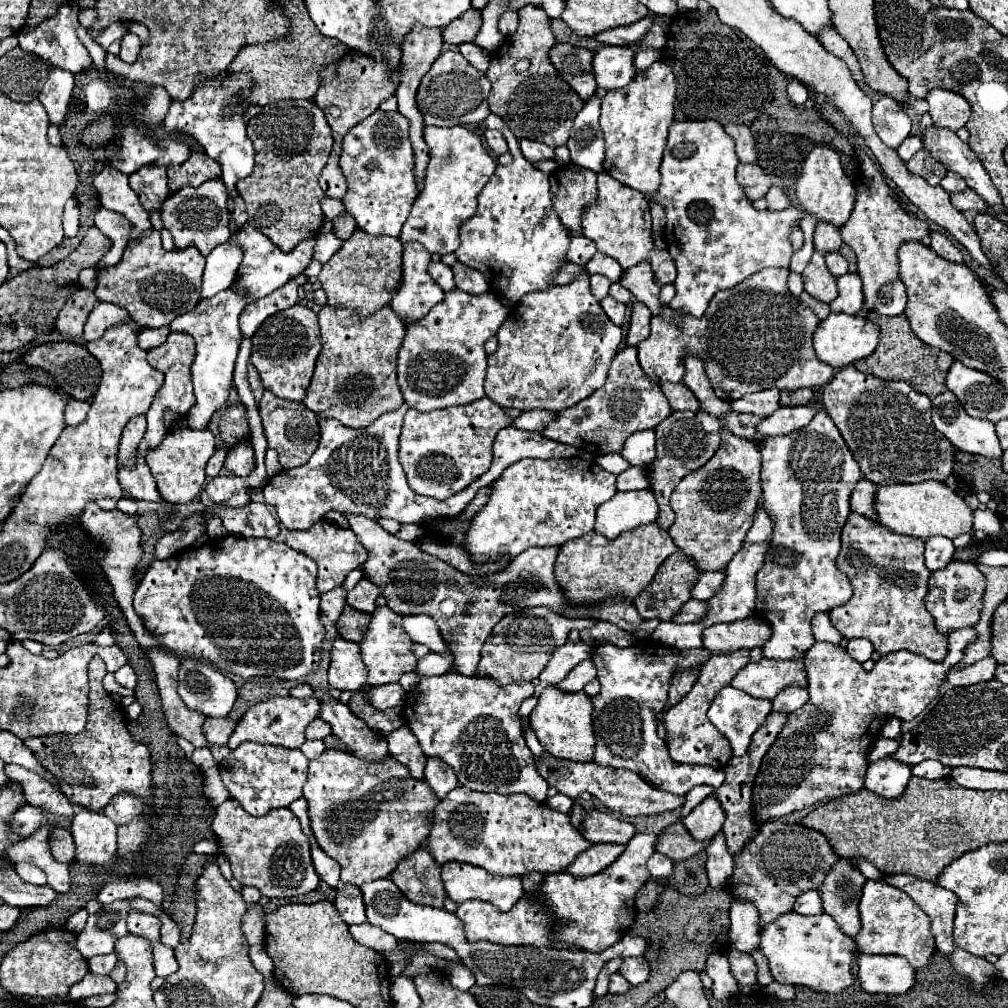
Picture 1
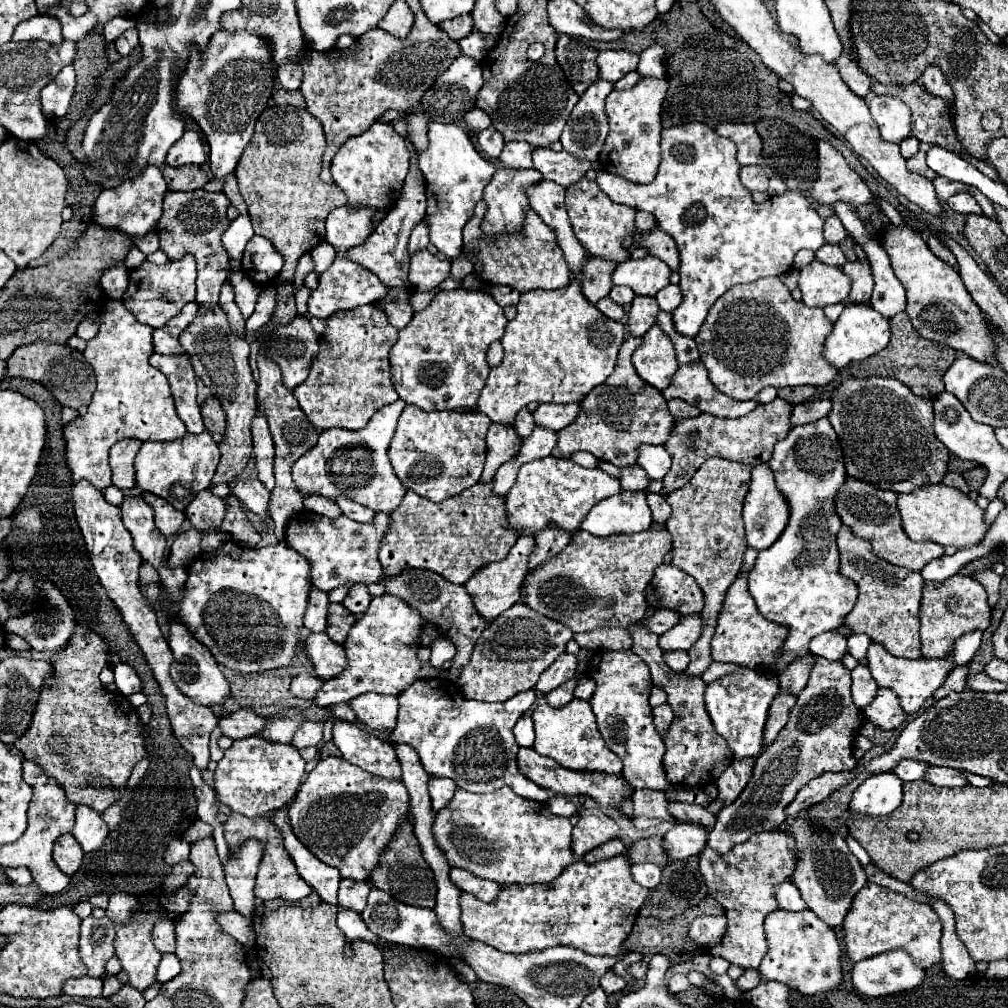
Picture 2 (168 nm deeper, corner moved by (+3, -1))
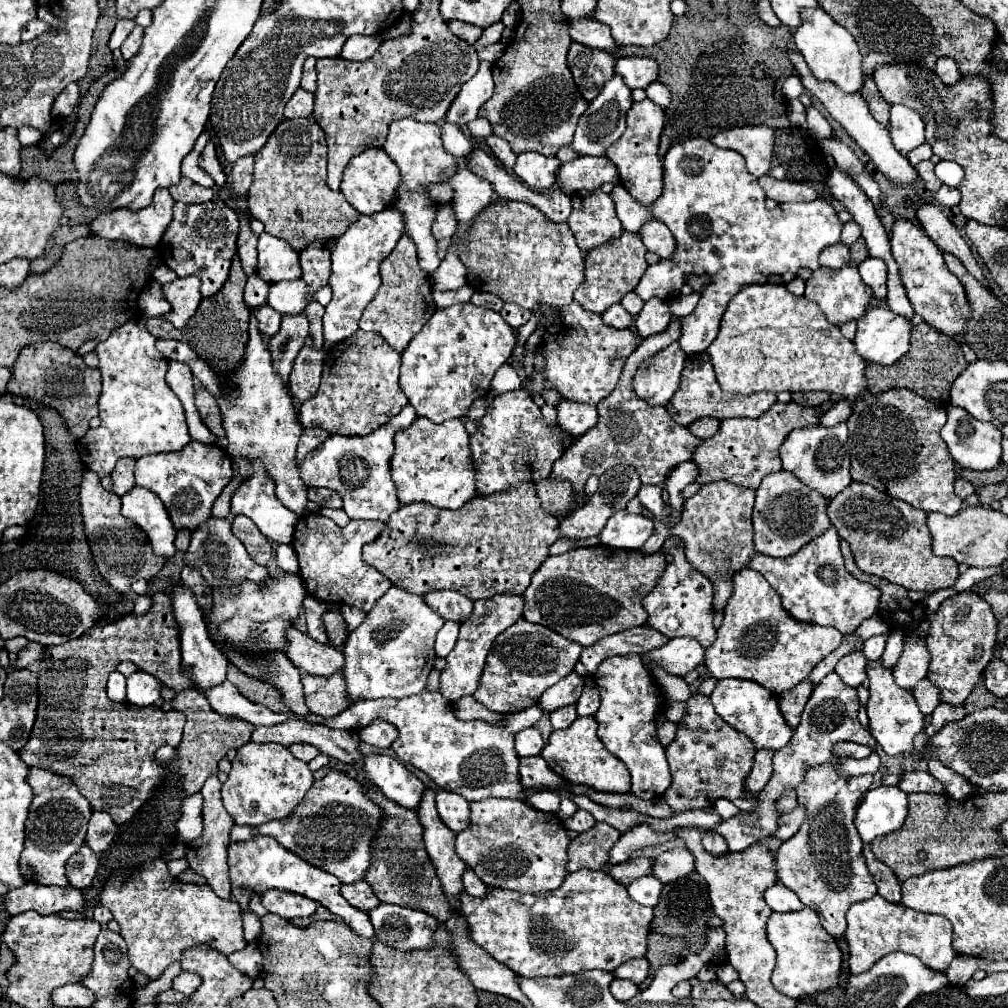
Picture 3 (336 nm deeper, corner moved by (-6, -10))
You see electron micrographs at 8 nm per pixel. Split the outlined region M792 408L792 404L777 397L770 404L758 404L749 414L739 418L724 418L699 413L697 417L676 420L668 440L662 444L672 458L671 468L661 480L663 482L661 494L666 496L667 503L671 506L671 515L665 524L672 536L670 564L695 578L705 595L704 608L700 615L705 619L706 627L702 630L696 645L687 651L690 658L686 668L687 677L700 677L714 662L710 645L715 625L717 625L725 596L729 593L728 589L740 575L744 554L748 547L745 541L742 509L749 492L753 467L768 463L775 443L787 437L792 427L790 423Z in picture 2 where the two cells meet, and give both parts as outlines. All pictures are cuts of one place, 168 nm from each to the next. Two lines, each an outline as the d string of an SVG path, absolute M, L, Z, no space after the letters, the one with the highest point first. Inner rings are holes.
M777 397L770 404L758 404L749 414L739 418L724 418L699 413L697 417L676 420L668 440L662 444L671 455L672 463L667 475L661 480L663 482L661 494L667 497L667 494L682 488L701 467L701 464L712 457L725 458L751 467L768 463L775 443L787 437L787 433L791 430L792 408L792 404Z
M712 457L701 464L701 467L696 470L687 484L667 494L666 497L667 503L671 506L671 515L665 524L667 531L672 536L670 564L695 578L697 585L699 585L699 588L701 588L705 595L704 608L701 610L700 615L705 619L706 627L702 630L701 637L699 637L696 645L693 645L687 651L690 658L689 665L686 668L687 677L700 677L709 668L709 665L714 662L710 645L715 625L717 625L725 596L729 593L728 589L734 580L737 579L738 575L740 575L744 554L748 547L745 541L742 509L744 500L749 492L752 473L753 467L747 464L725 458Z

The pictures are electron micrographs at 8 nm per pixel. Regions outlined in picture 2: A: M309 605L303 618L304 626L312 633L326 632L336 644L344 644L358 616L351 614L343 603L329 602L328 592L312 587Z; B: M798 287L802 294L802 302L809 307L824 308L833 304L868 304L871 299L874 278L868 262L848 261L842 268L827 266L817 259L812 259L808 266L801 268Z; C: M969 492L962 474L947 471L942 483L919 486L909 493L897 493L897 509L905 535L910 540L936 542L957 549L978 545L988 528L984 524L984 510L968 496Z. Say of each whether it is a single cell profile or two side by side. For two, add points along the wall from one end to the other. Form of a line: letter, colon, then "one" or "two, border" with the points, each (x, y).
A: two, border (331, 603), (328, 606), (325, 631)
B: two, border (842, 268), (842, 271), (850, 279), (850, 290), (845, 300), (846, 303)
C: two, border (942, 483), (956, 487), (967, 494)

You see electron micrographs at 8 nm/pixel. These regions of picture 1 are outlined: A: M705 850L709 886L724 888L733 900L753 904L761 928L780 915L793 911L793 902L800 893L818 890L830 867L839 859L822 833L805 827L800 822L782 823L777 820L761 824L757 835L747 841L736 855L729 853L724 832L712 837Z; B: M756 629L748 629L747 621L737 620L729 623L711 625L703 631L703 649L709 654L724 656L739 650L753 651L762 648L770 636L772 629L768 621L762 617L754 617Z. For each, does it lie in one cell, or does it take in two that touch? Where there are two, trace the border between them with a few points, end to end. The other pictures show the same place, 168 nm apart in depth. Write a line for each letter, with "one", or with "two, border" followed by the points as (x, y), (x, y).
A: two, border (733, 855), (732, 872), (723, 883), (723, 887)
B: one

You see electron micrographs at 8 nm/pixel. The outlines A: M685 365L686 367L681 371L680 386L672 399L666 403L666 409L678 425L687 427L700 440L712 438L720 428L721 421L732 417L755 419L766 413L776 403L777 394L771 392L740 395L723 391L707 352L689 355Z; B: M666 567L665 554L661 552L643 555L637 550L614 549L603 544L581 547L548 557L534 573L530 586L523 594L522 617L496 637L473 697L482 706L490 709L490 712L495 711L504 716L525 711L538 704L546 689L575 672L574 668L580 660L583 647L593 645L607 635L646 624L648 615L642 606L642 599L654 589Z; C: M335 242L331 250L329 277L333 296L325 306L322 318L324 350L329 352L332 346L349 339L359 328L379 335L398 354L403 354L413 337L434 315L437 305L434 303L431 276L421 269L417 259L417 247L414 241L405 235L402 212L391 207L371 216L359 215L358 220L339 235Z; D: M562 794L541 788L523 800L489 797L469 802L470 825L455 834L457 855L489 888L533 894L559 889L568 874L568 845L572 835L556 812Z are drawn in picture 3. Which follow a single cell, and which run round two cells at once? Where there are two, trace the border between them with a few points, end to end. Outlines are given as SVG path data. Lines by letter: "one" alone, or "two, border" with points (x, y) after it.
A: two, border (720, 421), (712, 416), (702, 416), (694, 420), (687, 427)
B: two, border (522, 617), (529, 622), (544, 624), (583, 646)
C: two, border (404, 235), (379, 264), (380, 284), (375, 295), (362, 311), (358, 322), (359, 327)
D: two, border (523, 799), (533, 808), (555, 814)

